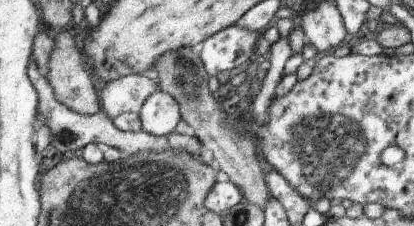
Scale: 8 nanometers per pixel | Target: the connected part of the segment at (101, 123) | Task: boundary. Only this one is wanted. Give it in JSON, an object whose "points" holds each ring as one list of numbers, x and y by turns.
{"points":[[33,55,29,64,29,77,39,94,39,105,37,121,39,127,48,127,50,129,50,145,57,149,58,153,65,151,77,151,83,149,85,145,94,143,99,147,103,145,111,146,121,150,126,156,134,154,142,154,145,152,168,152,169,150,187,151,189,155,197,158,200,162,209,163,211,165,210,155,204,150,203,143,195,134,179,134,177,132,170,133,165,137,157,137,147,133,145,130,140,132,124,132,116,125,114,120,106,113,97,112,93,115,83,115,73,111,67,104,61,103,53,91,53,85,48,80,44,70,42,70]]}

